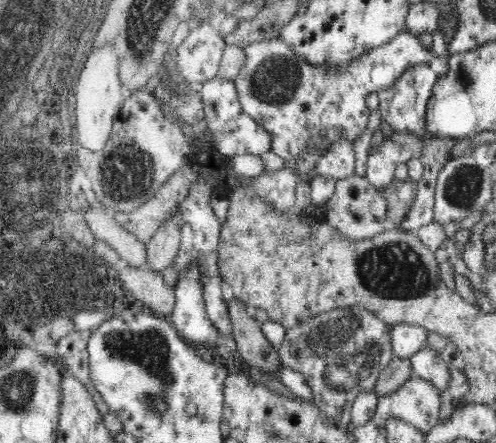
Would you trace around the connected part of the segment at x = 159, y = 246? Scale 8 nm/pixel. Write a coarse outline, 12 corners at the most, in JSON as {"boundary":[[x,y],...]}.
{"boundary":[[179,211],[146,244],[146,265],[170,267],[181,243]]}

